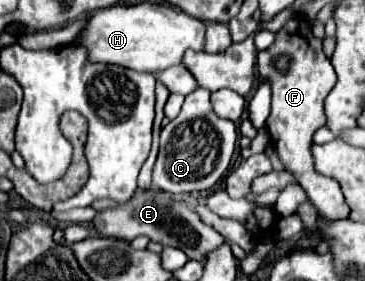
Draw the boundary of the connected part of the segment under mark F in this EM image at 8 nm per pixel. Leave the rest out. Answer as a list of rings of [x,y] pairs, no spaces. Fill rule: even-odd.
[[[293,17],[279,33],[275,43],[265,49],[259,51],[257,57],[257,73],[259,79],[269,79],[271,81],[271,91],[273,91],[273,99],[271,99],[271,113],[267,117],[267,129],[273,141],[273,147],[277,149],[283,165],[287,171],[291,171],[299,185],[305,189],[307,197],[311,199],[311,203],[315,205],[317,213],[321,219],[327,221],[337,221],[337,219],[345,219],[347,217],[347,203],[341,195],[341,187],[337,181],[333,181],[331,177],[323,177],[313,169],[313,161],[311,161],[311,143],[313,143],[313,133],[325,125],[325,115],[323,115],[323,101],[327,97],[327,93],[333,89],[335,85],[335,71],[331,61],[325,57],[323,49],[321,49],[321,41],[313,37],[311,33],[311,23],[303,21],[299,17]],[[281,55],[289,55],[289,69],[287,71],[279,71],[275,67],[275,61]]]

